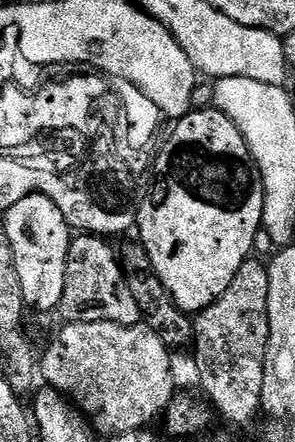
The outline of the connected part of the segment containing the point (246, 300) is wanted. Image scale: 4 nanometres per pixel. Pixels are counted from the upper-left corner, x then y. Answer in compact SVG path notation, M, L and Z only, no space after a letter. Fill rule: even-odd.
M250 257L234 273L234 281L215 299L205 311L199 312L194 319L194 354L198 361L200 374L199 390L206 396L207 402L228 423L248 423L257 414L261 414L263 371L266 365L267 338L270 337L270 322L267 317L267 298L269 296L269 278L267 266L259 258Z

